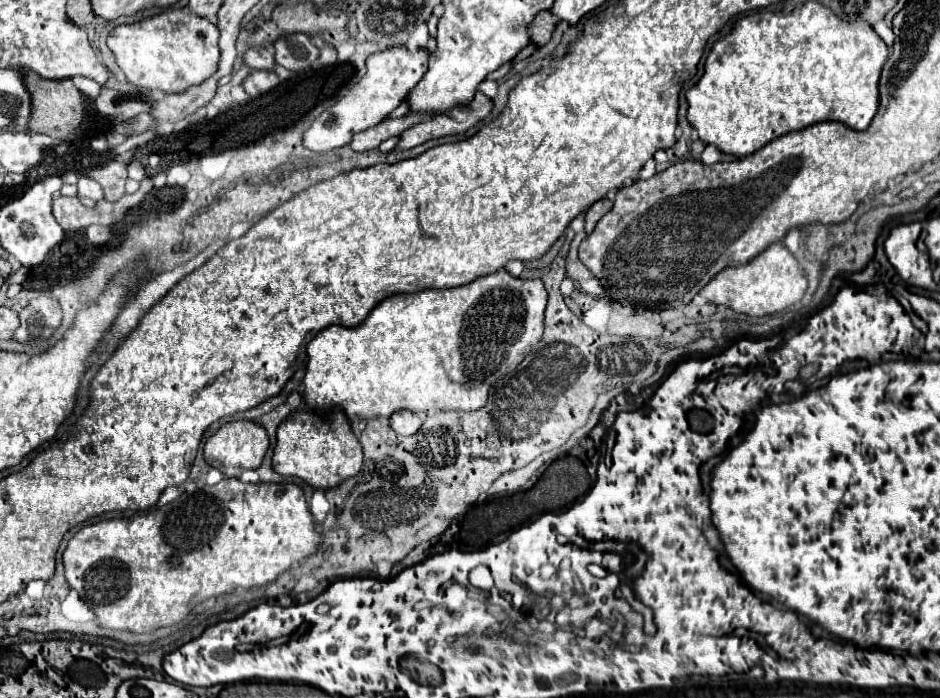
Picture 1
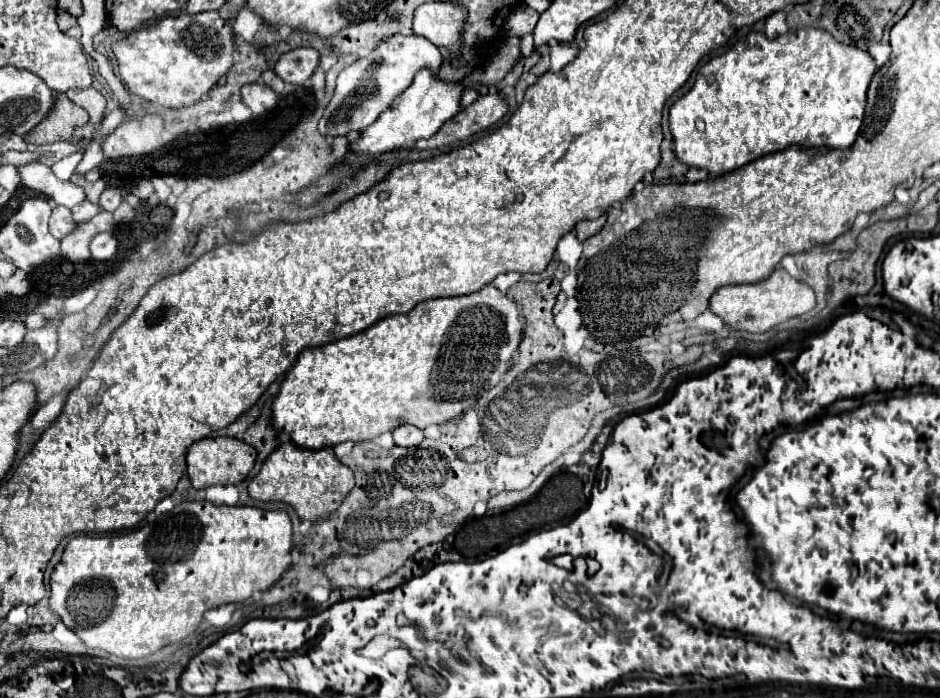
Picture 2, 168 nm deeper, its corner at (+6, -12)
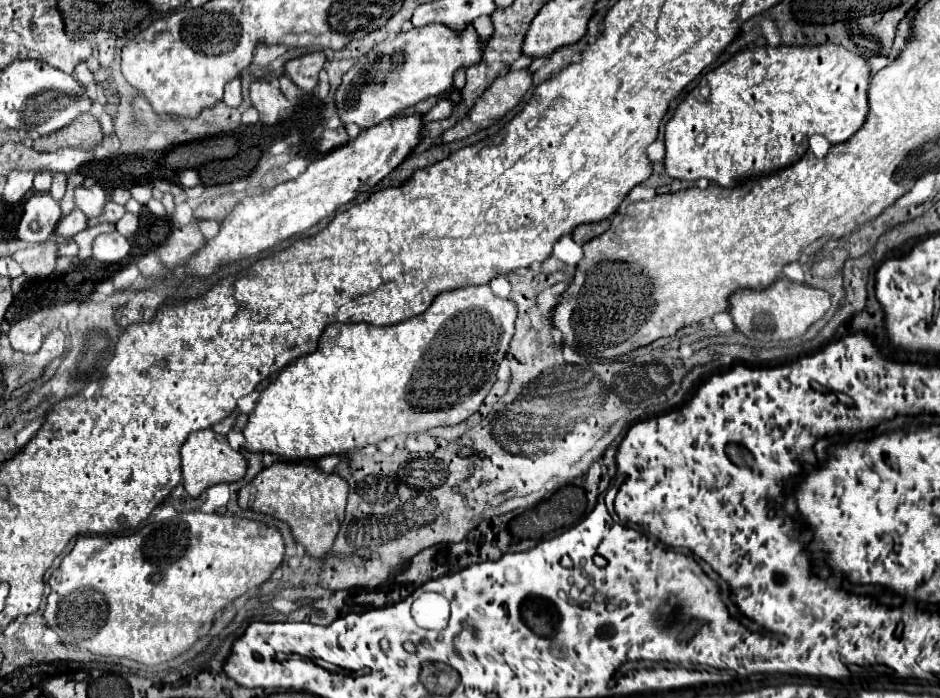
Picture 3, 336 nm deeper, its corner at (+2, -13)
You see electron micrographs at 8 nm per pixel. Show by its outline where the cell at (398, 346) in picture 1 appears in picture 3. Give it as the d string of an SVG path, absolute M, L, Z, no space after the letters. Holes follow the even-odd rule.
M480 285L440 293L424 313L396 325L328 325L318 349L296 359L262 391L244 427L244 447L278 453L284 459L320 459L394 435L420 433L438 425L458 425L478 411L492 389L496 365L506 359L514 337L514 321L516 305L496 297L488 285Z

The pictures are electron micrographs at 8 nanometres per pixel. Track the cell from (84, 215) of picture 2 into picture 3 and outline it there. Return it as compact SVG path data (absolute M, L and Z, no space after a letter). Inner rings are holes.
M74 209L68 217L64 217L64 219L60 221L58 233L60 233L60 237L70 239L70 237L74 237L76 233L84 231L86 227L88 227L88 217L86 217L80 209Z

